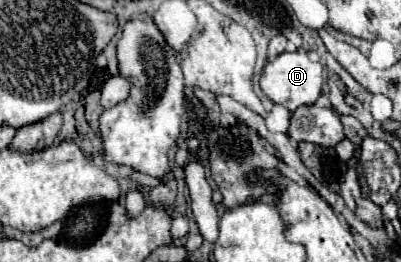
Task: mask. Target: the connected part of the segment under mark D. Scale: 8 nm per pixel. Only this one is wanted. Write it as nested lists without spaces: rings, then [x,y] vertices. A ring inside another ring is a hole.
[[[298,49],[296,53],[282,53],[274,61],[268,61],[260,79],[260,87],[268,99],[272,99],[276,105],[284,105],[290,111],[296,111],[302,105],[312,105],[322,95],[324,87],[324,75],[326,69],[322,63],[312,61],[308,57],[308,51]]]

